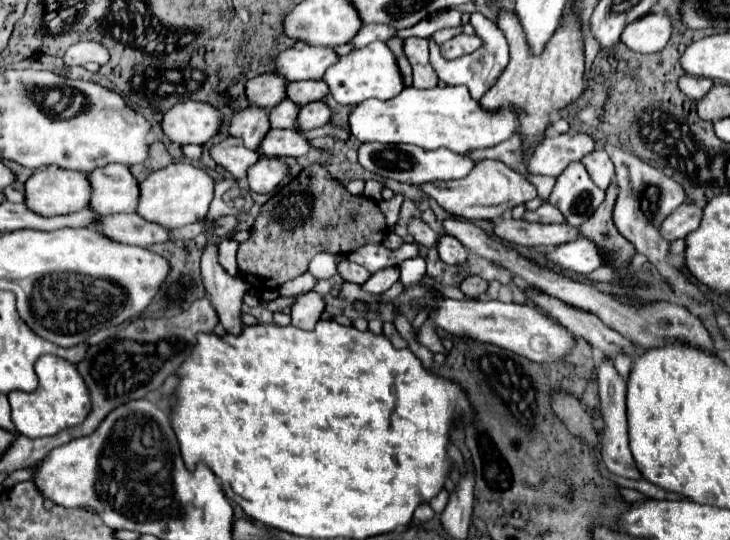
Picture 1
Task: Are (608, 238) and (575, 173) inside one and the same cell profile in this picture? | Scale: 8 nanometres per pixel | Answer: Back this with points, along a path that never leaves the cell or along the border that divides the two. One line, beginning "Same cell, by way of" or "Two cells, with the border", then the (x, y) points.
Two cells, with the border (579, 227), (584, 222), (586, 222), (586, 220), (588, 220), (588, 218), (592, 216), (592, 214), (600, 207), (600, 204), (604, 202), (605, 191)

